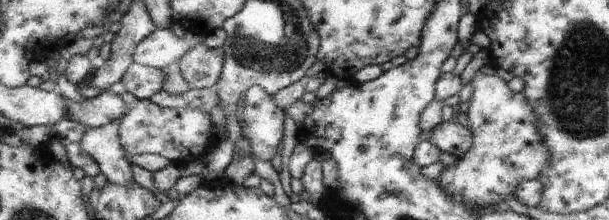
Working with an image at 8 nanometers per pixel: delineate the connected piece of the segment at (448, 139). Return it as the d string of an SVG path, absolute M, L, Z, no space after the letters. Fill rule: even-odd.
M455 117L450 121L441 121L431 130L429 138L441 151L461 157L473 147L471 130L456 122Z

